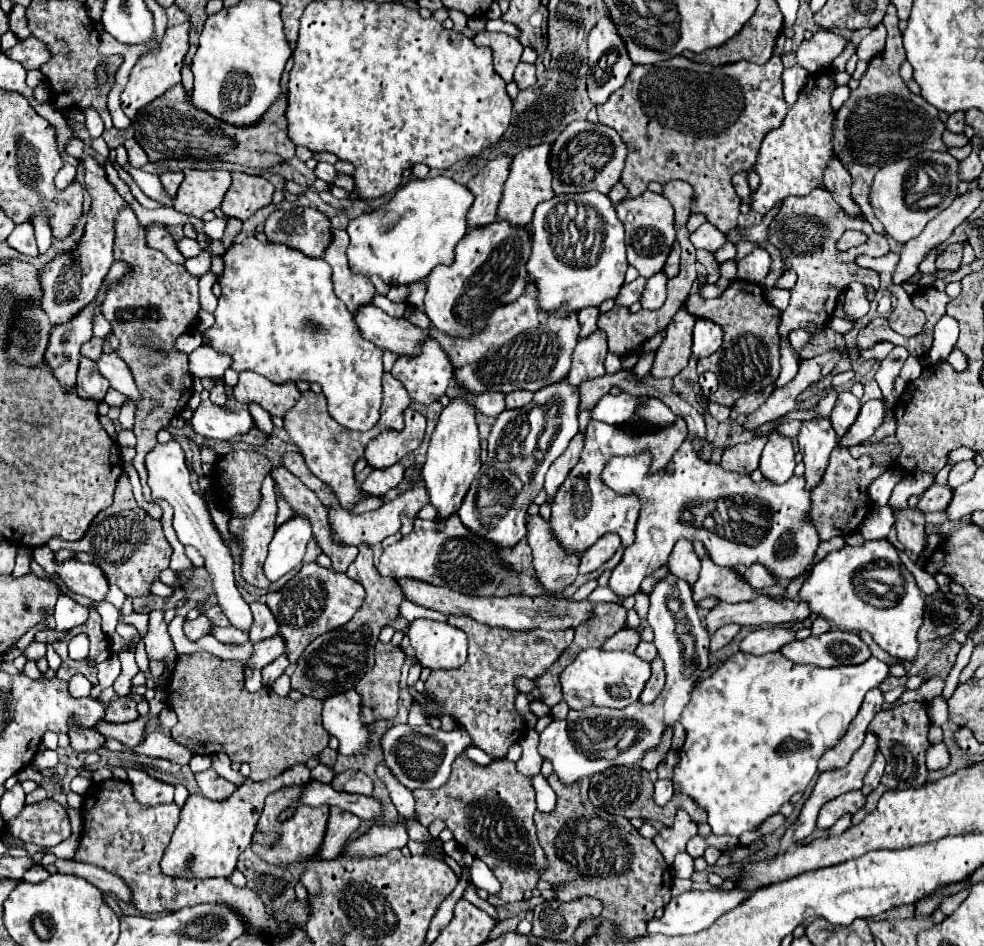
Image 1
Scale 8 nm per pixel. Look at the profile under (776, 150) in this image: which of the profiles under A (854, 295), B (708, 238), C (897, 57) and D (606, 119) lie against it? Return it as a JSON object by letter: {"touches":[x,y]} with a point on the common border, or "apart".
{"A":"apart","B":"apart","C":{"touches":[832,134]},"D":{"touches":[766,135]}}

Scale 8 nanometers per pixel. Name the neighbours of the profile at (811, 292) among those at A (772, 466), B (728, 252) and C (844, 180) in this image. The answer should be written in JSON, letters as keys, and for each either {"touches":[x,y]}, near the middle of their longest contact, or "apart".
{"A":"apart","B":"apart","C":{"touches":[838,204]}}

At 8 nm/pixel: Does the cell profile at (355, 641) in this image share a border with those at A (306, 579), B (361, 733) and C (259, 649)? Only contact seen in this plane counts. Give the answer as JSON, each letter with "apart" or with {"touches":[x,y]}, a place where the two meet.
{"A":{"touches":[346,622]},"B":{"touches":[338,693]},"C":"apart"}

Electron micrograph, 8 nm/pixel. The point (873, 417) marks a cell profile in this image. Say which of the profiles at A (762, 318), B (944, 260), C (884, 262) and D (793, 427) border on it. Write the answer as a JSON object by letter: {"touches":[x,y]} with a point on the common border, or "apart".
{"A":"apart","B":"apart","C":"apart","D":"apart"}

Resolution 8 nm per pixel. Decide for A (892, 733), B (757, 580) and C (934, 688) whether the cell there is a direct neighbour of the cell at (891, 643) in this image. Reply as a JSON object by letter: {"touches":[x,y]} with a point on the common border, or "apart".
{"A":"apart","B":"apart","C":"apart"}

